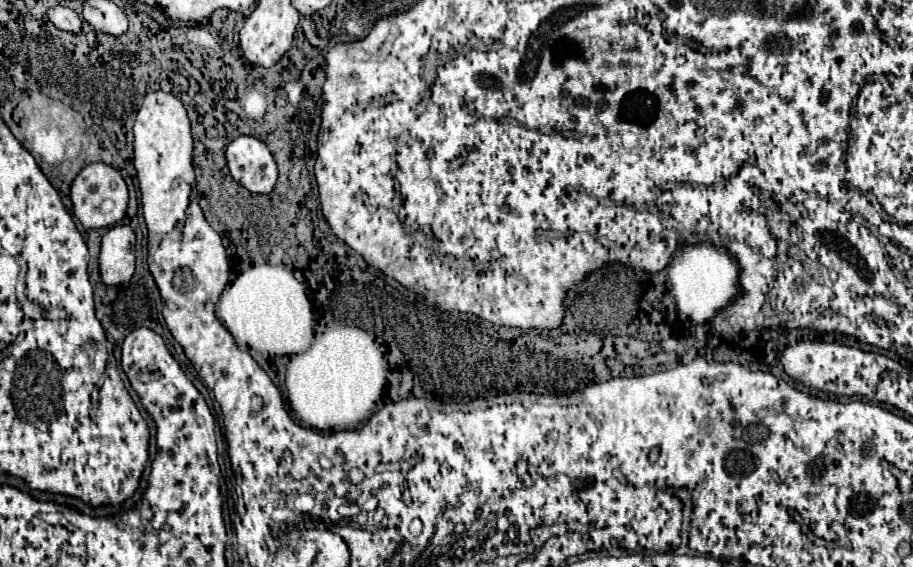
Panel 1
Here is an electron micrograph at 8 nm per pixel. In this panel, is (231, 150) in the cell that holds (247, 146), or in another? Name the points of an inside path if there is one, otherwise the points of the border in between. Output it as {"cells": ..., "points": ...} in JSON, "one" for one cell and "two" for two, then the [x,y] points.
{"cells":"one","points":[[239,149]]}

